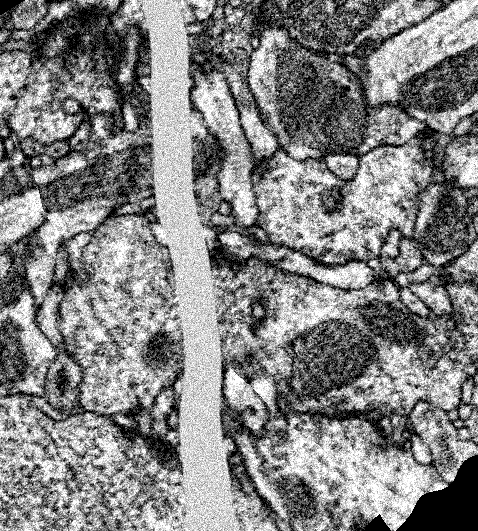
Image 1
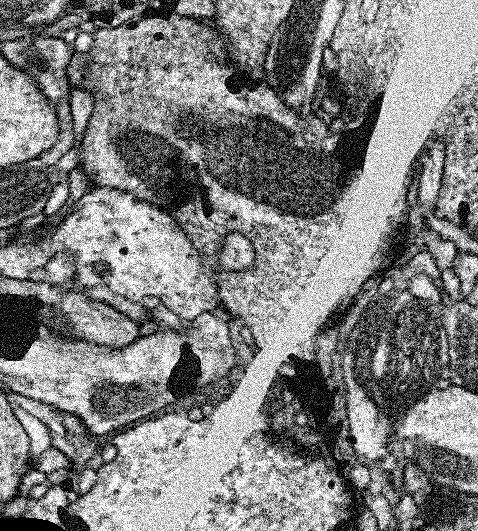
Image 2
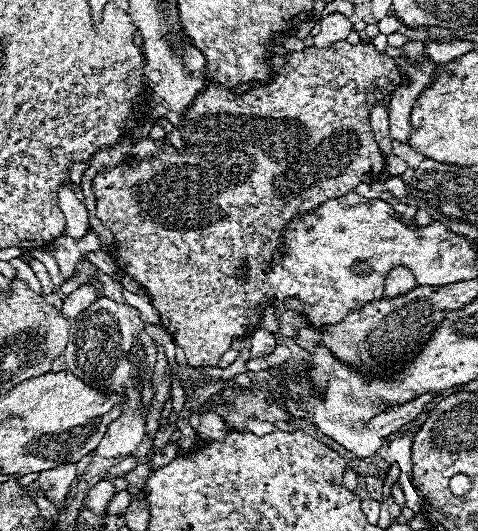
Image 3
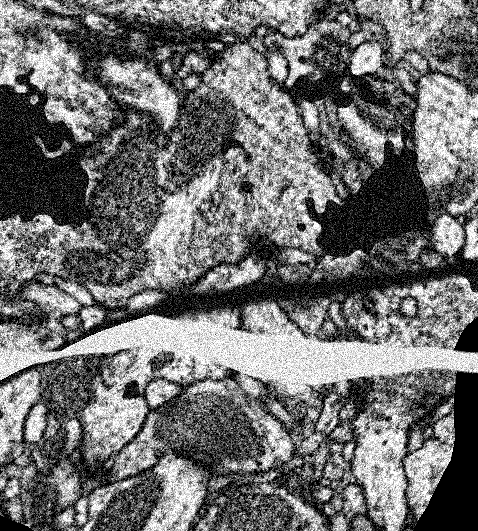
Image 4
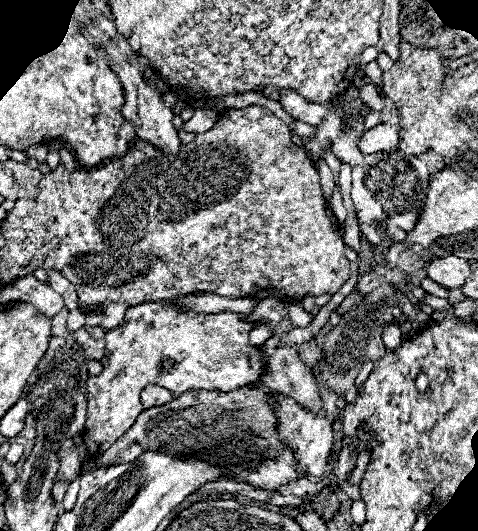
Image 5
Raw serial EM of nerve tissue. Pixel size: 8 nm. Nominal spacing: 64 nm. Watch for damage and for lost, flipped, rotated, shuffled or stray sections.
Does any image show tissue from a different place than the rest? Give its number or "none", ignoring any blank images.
none

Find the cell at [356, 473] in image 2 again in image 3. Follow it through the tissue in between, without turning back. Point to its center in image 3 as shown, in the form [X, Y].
[128, 463]

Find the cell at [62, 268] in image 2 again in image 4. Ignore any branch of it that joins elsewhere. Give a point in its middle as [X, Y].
[157, 392]

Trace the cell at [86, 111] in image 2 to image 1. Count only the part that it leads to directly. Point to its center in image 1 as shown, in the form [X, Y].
[414, 303]

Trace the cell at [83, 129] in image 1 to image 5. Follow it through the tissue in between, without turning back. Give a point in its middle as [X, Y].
[391, 335]

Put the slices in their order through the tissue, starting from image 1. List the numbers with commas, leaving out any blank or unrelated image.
1, 4, 5, 3, 2

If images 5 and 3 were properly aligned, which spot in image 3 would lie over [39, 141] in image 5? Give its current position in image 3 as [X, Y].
[294, 27]

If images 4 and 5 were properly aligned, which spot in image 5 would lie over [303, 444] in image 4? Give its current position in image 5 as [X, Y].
[319, 484]

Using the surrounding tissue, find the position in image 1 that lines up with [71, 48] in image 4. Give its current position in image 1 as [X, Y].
[274, 467]

